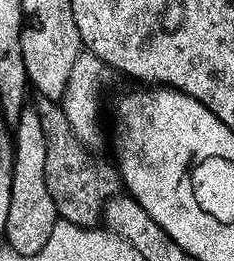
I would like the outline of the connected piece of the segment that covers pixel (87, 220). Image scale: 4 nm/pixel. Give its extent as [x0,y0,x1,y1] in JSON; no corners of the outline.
[33,96,120,226]

